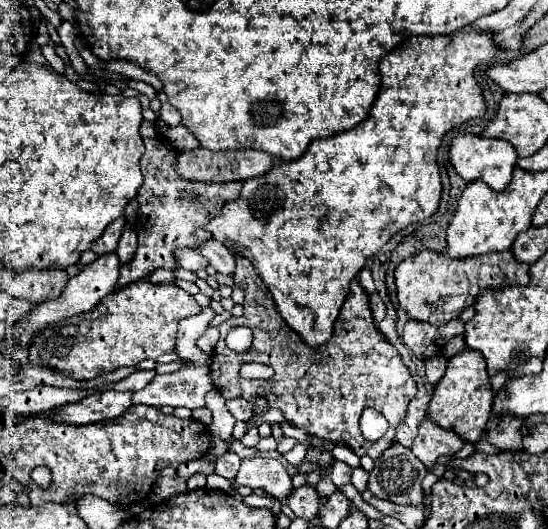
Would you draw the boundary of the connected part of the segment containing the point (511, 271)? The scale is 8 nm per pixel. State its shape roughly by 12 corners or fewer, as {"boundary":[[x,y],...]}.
{"boundary":[[421,250],[395,268],[399,306],[443,326],[485,288],[527,286],[511,250],[451,260]]}

